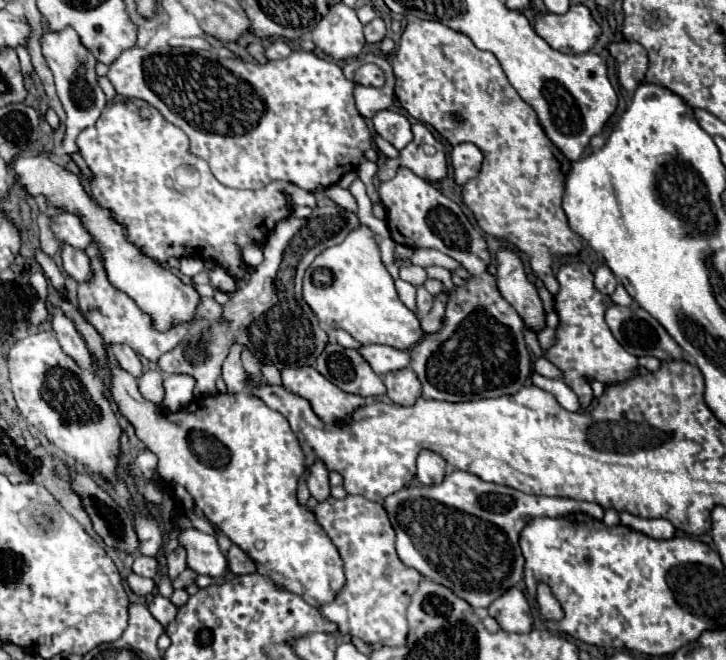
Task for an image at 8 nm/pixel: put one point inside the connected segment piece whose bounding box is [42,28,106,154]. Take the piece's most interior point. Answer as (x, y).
(73, 67)

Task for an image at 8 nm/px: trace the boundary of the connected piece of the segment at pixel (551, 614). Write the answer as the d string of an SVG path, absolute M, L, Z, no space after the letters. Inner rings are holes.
M544 582L538 584L538 596L536 598L538 598L540 612L544 618L548 618L548 620L562 620L564 618L564 610L562 610L560 602L556 600L556 596L552 594L548 584L544 584Z

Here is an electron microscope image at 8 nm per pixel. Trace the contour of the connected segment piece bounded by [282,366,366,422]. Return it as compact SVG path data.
M312 366L284 368L282 384L294 394L306 398L312 404L314 412L326 422L346 420L352 410L356 410L366 402L366 398L348 394L338 386L334 386Z

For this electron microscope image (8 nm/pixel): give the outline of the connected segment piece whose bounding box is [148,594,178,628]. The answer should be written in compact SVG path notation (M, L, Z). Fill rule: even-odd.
M156 594L154 600L148 604L148 608L150 608L152 616L154 616L164 628L176 618L176 612L178 612L178 608L176 608L168 598L164 598L162 594Z

